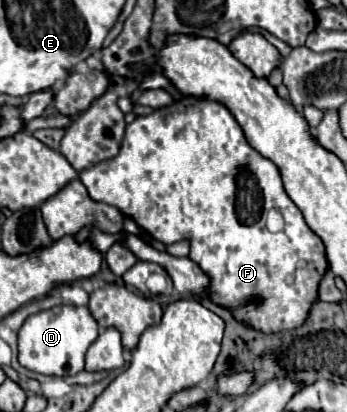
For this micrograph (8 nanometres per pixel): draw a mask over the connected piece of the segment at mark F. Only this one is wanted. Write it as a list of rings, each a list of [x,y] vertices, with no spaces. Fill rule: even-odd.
[[[180,97],[176,99],[172,105],[168,107],[162,107],[162,109],[156,109],[152,111],[150,115],[144,115],[144,117],[136,117],[130,125],[126,125],[126,135],[122,139],[122,147],[118,151],[118,155],[114,159],[106,159],[86,171],[80,173],[80,181],[84,183],[84,187],[88,189],[88,195],[94,199],[94,201],[100,201],[100,203],[108,203],[108,205],[114,205],[118,207],[126,217],[134,219],[138,227],[142,227],[144,231],[148,231],[154,239],[158,239],[160,243],[164,245],[172,245],[176,241],[190,241],[192,243],[192,255],[190,259],[194,263],[198,263],[202,267],[204,273],[210,275],[210,299],[218,305],[224,305],[228,307],[236,319],[252,325],[254,329],[260,329],[264,333],[276,333],[276,331],[286,331],[286,329],[294,329],[294,327],[300,327],[312,307],[312,301],[318,297],[318,283],[322,279],[322,275],[326,273],[328,269],[328,259],[326,259],[326,249],[324,249],[324,243],[322,239],[306,225],[300,209],[292,203],[292,199],[286,195],[284,191],[284,185],[282,185],[282,179],[280,179],[280,171],[278,167],[262,157],[260,153],[256,153],[250,143],[246,141],[240,125],[236,123],[236,119],[232,117],[232,113],[222,105],[222,103],[216,103],[216,101],[208,101],[208,99],[198,99],[198,97]],[[272,207],[278,207],[284,215],[284,221],[286,221],[286,227],[280,231],[280,233],[270,233],[266,229],[266,211],[272,209]],[[254,295],[260,295],[264,301],[262,303],[256,303],[254,301]]]

